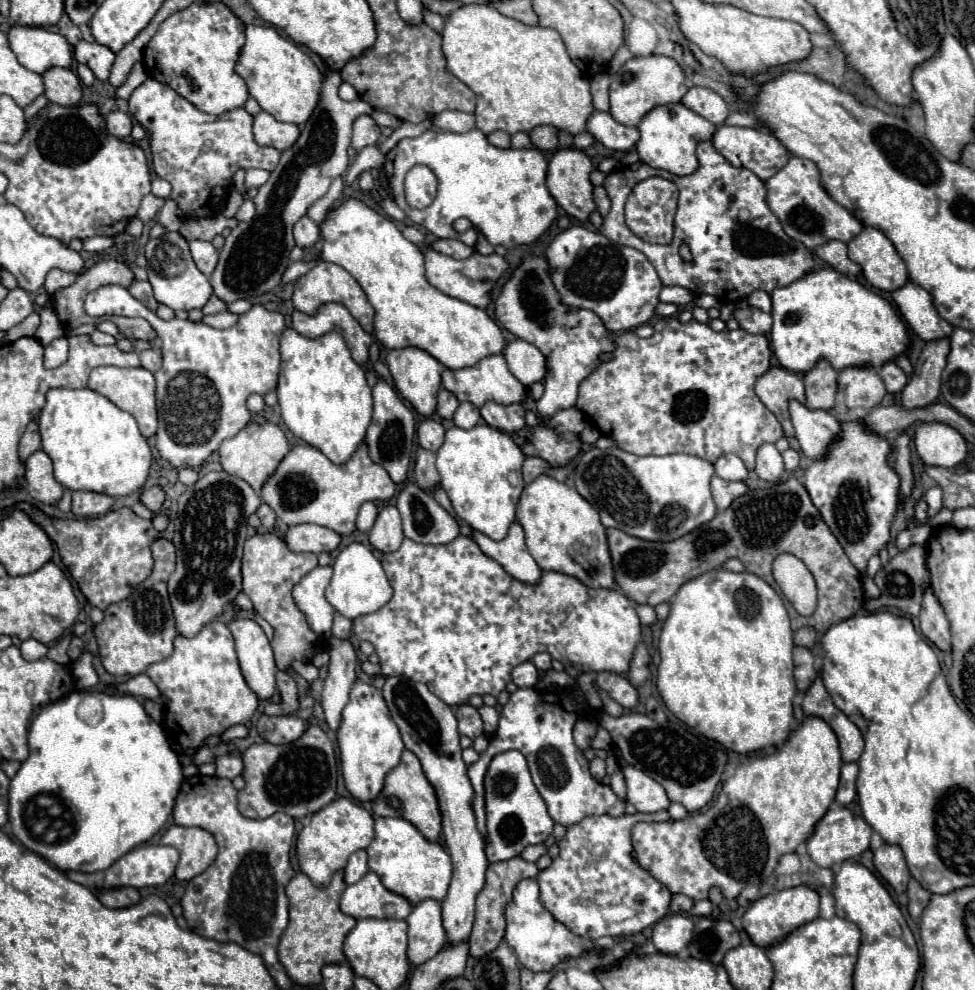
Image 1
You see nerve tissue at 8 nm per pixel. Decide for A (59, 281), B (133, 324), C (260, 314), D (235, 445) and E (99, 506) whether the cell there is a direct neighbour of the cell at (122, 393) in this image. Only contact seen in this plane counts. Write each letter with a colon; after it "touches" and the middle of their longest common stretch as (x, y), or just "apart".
A: apart
B: apart
C: touches (155, 403)
D: apart
E: apart

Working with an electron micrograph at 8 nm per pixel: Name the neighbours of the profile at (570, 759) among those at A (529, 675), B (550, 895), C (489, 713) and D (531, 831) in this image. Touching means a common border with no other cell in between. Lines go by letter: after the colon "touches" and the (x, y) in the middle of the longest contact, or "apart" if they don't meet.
A: touches (524, 687)
B: touches (596, 815)
C: touches (496, 725)
D: touches (531, 779)

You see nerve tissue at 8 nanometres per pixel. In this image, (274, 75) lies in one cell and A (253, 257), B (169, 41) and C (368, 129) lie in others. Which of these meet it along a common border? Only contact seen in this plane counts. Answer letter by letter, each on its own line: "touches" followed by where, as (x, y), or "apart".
A: touches (317, 104)
B: touches (237, 62)
C: apart

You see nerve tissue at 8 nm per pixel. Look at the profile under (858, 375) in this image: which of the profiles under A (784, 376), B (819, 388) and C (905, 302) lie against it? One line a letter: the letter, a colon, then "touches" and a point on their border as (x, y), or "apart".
A: apart
B: touches (836, 384)
C: apart

